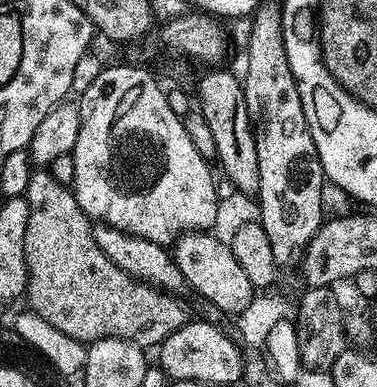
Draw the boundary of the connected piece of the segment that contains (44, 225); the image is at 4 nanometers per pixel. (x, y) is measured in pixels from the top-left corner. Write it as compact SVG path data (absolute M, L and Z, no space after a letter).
M44 168L33 169L26 197L30 208L24 245L28 265L26 299L36 309L33 310L35 317L48 326L58 328L58 332L70 336L76 342L91 344L99 338L125 338L127 342L134 342L141 348L159 347L160 343L189 321L190 314L184 311L175 293L161 292L149 283L137 282L122 272L118 264L108 259L106 252L96 243L93 223L78 204L75 193L54 180L51 172Z

